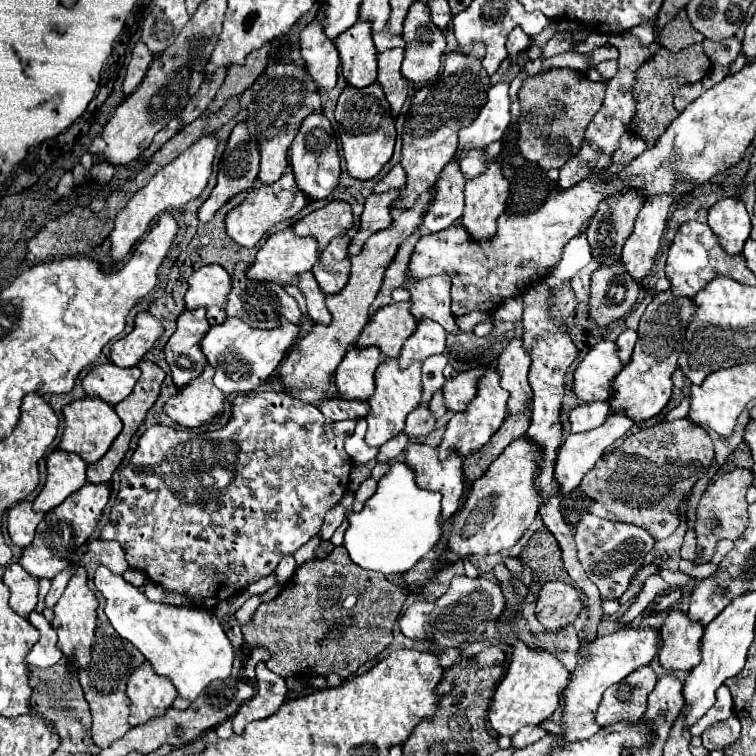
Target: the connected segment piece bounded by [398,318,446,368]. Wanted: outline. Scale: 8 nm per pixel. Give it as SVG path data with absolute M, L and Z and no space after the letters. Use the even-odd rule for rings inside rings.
M424 318L418 322L414 336L410 336L404 344L402 354L398 356L398 364L408 368L414 362L424 362L428 356L442 354L446 348L446 332L440 324Z

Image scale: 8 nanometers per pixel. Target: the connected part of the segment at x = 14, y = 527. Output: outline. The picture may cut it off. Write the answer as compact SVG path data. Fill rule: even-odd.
M22 500L8 512L8 534L12 542L20 548L26 548L34 540L34 530L42 522L44 514L32 508L32 502Z

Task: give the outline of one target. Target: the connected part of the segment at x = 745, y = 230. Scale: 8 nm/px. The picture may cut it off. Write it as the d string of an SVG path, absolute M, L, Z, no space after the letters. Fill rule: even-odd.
M722 198L708 212L708 226L718 236L720 246L730 254L740 254L750 236L750 216L740 198Z

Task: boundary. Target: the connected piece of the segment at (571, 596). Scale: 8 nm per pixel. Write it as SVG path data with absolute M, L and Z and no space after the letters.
M552 580L544 582L536 600L536 618L548 630L558 630L572 626L582 610L582 600L578 588Z

